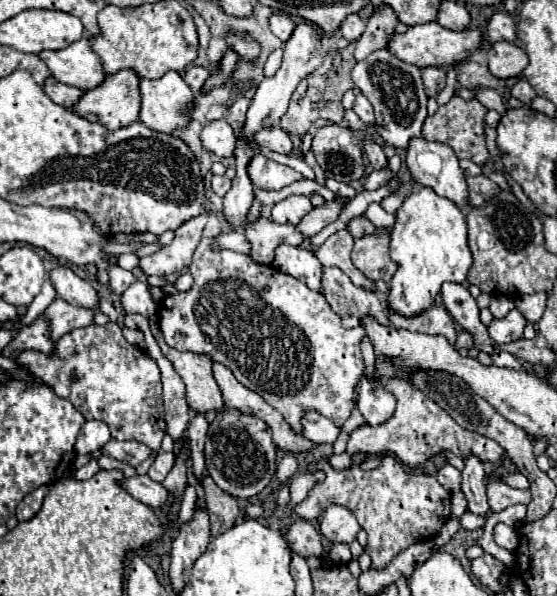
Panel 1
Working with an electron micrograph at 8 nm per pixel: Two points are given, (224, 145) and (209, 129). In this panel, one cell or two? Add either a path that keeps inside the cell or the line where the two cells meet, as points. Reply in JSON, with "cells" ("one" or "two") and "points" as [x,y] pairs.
{"cells":"one","points":[[216,145]]}

